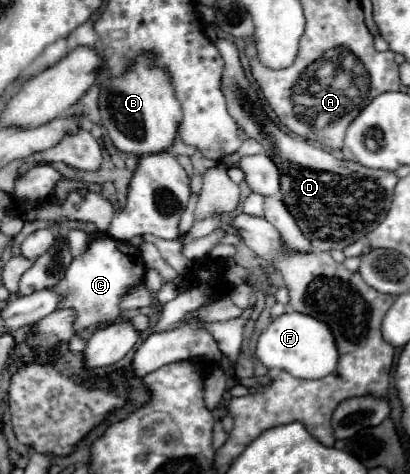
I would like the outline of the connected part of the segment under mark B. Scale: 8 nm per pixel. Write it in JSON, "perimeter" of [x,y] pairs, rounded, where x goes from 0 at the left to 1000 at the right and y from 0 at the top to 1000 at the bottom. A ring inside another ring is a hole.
{"perimeter":[[[346,116],[327,141],[298,162],[268,162],[244,184],[244,243],[273,302],[332,331],[410,319],[434,285],[444,230],[424,205],[424,188],[405,150],[376,141],[371,116]]]}

